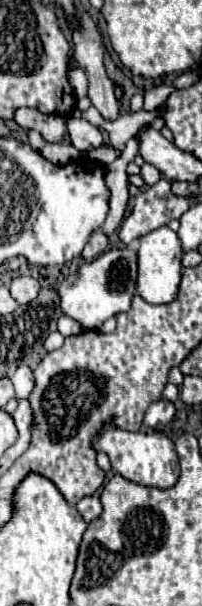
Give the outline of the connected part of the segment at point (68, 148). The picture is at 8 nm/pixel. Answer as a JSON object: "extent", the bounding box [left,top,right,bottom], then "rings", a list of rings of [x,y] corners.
{"extent":[40,137,81,164],"rings":[[[69,137],[64,142],[47,143],[40,152],[47,160],[51,160],[55,164],[65,164],[65,162],[77,160],[81,156],[81,152],[72,145]]]}

